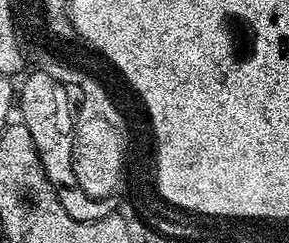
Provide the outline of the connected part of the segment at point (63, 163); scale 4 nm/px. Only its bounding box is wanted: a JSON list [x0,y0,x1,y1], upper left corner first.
[16,72,112,222]

